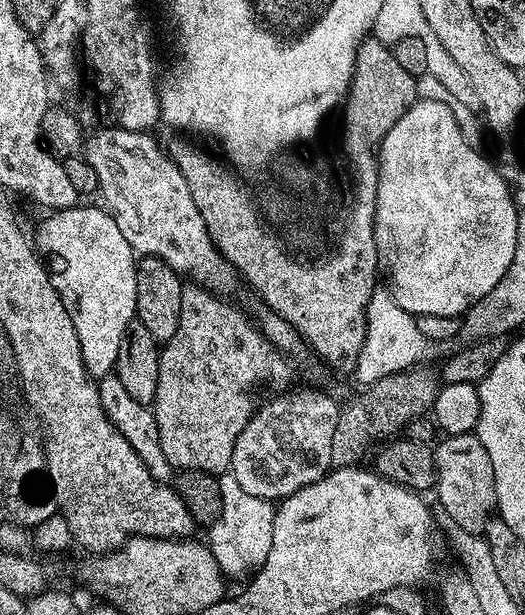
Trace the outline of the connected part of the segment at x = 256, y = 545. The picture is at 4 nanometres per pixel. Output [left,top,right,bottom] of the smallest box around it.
[207,472,277,578]

